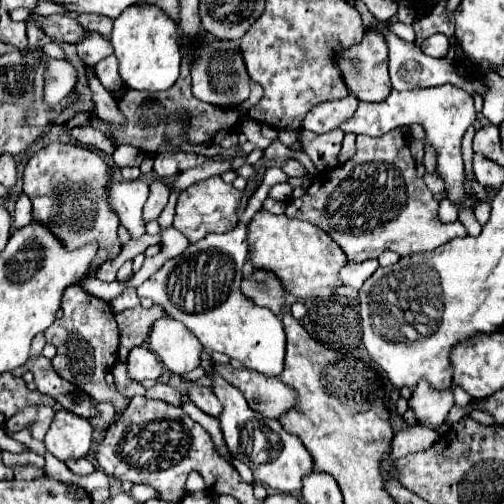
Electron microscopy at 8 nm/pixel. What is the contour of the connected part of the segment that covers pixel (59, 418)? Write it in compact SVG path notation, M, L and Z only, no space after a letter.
M59 409L43 443L47 451L55 455L59 461L83 459L91 451L93 427L87 419Z

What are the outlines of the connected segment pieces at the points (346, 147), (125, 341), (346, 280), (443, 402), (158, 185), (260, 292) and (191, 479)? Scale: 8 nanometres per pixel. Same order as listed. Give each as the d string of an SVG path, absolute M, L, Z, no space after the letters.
M347 133L345 139L343 139L343 149L339 153L339 165L343 165L353 153L355 153L355 135Z
M141 305L133 309L125 309L121 313L115 313L117 325L119 325L119 361L125 361L129 351L137 345L141 345L149 333L149 327L163 317L163 309L159 305L153 305L151 309L143 309Z
M369 259L369 261L363 261L363 263L347 263L339 271L339 279L341 279L343 285L359 289L365 283L365 279L369 279L375 273L377 267L379 267L377 259Z
M425 381L417 385L415 395L409 399L409 409L415 413L417 423L431 429L439 429L445 423L451 407L453 397L449 397L449 391L433 391Z
M159 179L153 181L149 187L151 187L151 195L147 197L147 203L143 207L143 219L145 221L151 221L151 219L159 217L159 213L167 205L167 199L169 199L169 193L171 193L171 185L167 185Z
M255 269L251 279L243 279L241 291L245 297L253 299L261 307L269 307L275 313L281 313L281 307L285 303L285 291L279 283L279 279L267 271Z
M191 472L186 481L185 495L205 490L206 490L206 485L203 478L198 473Z

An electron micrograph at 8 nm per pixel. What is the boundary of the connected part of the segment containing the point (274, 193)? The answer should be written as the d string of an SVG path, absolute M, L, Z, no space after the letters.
M277 183L273 189L271 189L271 197L273 199L279 199L279 201L289 201L291 199L291 191L293 187L289 183Z

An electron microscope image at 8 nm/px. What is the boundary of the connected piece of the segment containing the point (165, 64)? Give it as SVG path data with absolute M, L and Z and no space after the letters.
M139 3L139 7L129 7L113 21L111 43L115 47L115 57L119 59L119 75L131 89L139 91L165 91L169 89L179 77L179 63L181 63L181 47L177 43L177 23L167 19L159 7L151 7L151 3Z

